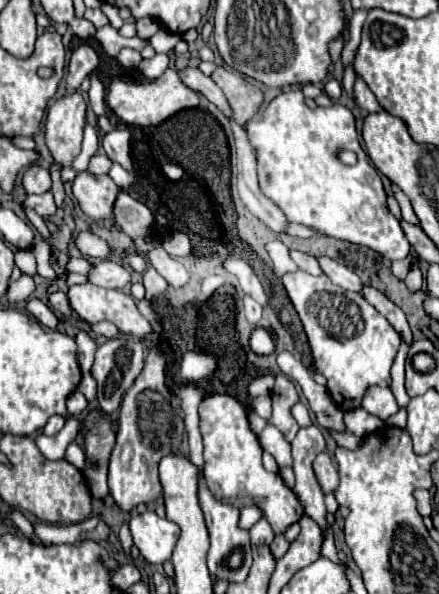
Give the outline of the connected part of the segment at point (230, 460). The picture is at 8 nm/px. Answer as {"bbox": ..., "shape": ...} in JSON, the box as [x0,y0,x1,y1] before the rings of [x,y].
{"bbox":[199,394,303,534],"shape":[[[211,394],[203,398],[199,406],[199,418],[205,444],[205,480],[213,496],[229,504],[235,504],[239,496],[249,496],[253,504],[263,510],[263,516],[269,520],[275,534],[281,534],[287,526],[299,522],[303,516],[303,506],[295,492],[285,486],[279,474],[263,468],[263,450],[255,432],[249,428],[245,408],[229,394]]]}

